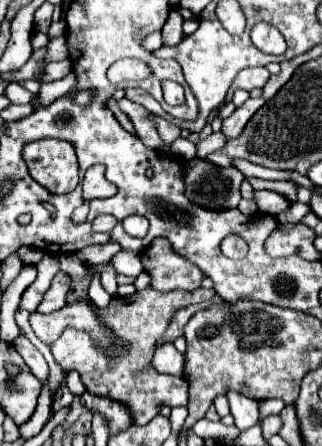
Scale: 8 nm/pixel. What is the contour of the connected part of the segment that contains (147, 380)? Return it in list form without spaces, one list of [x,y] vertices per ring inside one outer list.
[[[74,253],[60,255],[60,269],[70,275],[70,291],[66,303],[86,301],[100,317],[100,323],[104,323],[116,337],[116,347],[122,349],[118,355],[110,355],[106,349],[100,349],[94,345],[92,337],[86,335],[86,331],[78,331],[74,327],[68,327],[58,341],[52,343],[52,353],[58,365],[64,371],[76,369],[82,377],[82,383],[86,389],[94,395],[106,395],[112,399],[118,399],[126,403],[134,415],[134,423],[146,425],[150,419],[154,419],[160,413],[160,407],[178,407],[188,403],[188,381],[174,377],[174,375],[162,375],[152,367],[152,355],[156,351],[156,343],[162,339],[174,311],[180,307],[188,307],[192,303],[208,301],[216,295],[214,289],[194,289],[194,291],[154,291],[154,289],[142,289],[136,291],[130,297],[112,297],[110,305],[100,309],[96,307],[88,297],[88,285],[92,277],[88,275],[88,265],[84,265]]]

